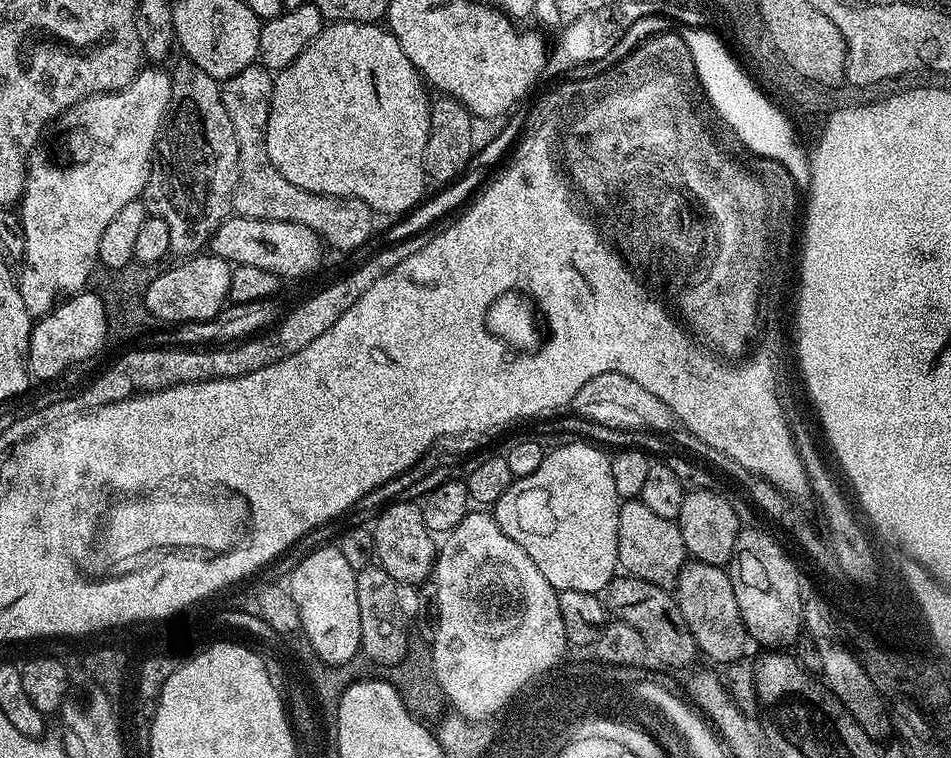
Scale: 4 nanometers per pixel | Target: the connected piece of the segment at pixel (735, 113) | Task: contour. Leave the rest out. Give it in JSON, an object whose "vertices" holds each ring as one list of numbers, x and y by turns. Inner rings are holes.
{"vertices":[[688,28,682,32,690,58,696,67,704,94,716,110,716,115,731,128,736,139,756,156,765,156,782,166,794,178,797,189,807,190,814,178,814,168,791,120,757,90,755,81,742,67,739,59,712,32,704,28]]}

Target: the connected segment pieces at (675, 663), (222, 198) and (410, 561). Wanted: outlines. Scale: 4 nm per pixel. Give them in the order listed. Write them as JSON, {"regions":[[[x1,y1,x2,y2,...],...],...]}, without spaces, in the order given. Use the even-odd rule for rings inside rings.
{"regions":[[[620,574,604,589,602,603,609,617,629,624,642,636,649,657,653,656,672,668,684,668,698,657,696,643,684,624,675,595,667,587,651,584,636,576]],[[187,58,170,68,172,89,152,167,142,193,144,207,170,229,171,253,178,258,197,255,209,243,218,226,227,220,232,192,240,173,240,147,220,100,221,85,206,70]],[[392,502,379,513,376,520,376,528,371,529,372,541,376,547,374,553,375,563,381,564,390,574,390,578,396,580,397,585,420,584,424,579,431,577,434,572,438,544,433,533,426,530,422,523,422,514,419,507,412,502],[404,548,417,548,417,552,411,556]]]}

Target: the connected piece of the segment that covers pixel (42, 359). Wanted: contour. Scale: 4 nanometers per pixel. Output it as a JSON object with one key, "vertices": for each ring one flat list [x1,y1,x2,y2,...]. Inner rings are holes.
{"vertices":[[85,290,69,295,63,302,57,303,56,307,46,315,39,317,32,325,32,332,28,336,28,371,33,377,40,380,52,380,55,376,63,374,67,368,88,360,100,347,104,340,109,339,106,310,102,306,102,298,98,298,91,290]]}

